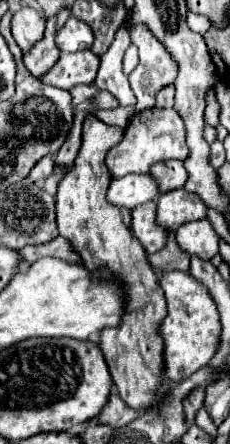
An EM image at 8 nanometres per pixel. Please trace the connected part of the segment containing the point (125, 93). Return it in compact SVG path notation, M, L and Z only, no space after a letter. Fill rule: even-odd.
M128 17L126 23L116 31L116 37L114 37L114 43L110 45L110 49L100 57L102 65L100 65L98 77L94 81L96 87L106 89L114 97L118 97L120 105L136 103L136 97L128 83L128 77L122 73L122 57L130 45L130 29L132 29L132 19Z

